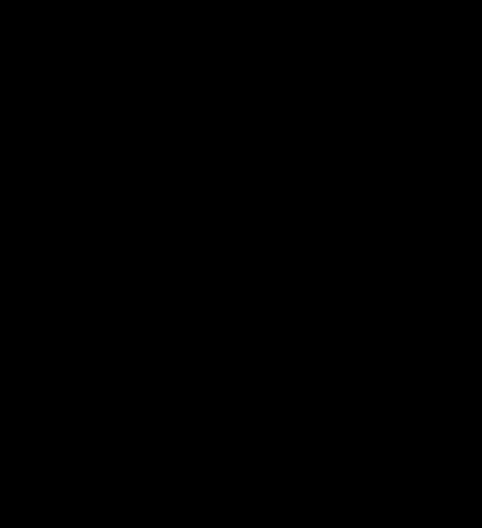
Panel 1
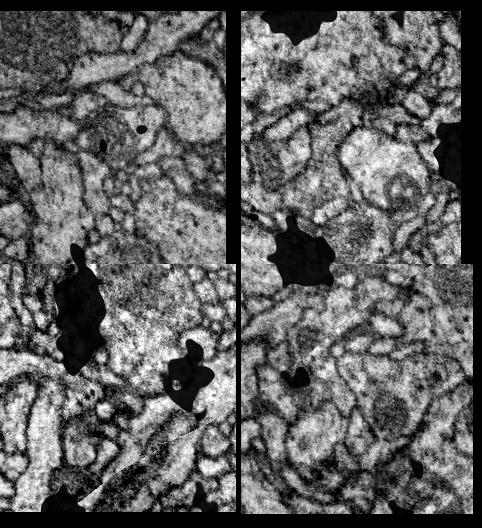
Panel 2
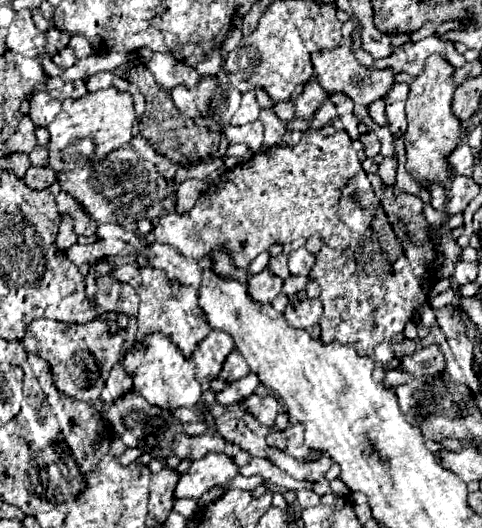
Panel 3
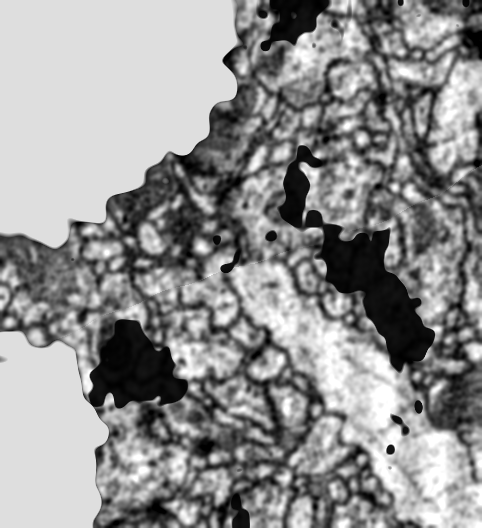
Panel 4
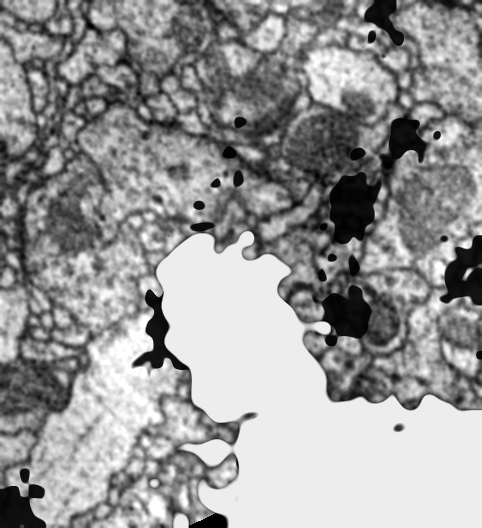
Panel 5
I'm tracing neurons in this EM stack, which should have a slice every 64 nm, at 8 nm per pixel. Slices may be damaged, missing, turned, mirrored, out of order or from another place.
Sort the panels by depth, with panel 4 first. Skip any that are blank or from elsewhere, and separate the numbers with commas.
4, 5, 3, 2

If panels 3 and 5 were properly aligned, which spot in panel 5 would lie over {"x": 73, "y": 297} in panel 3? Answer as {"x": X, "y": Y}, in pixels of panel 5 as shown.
{"x": 382, "y": 251}

